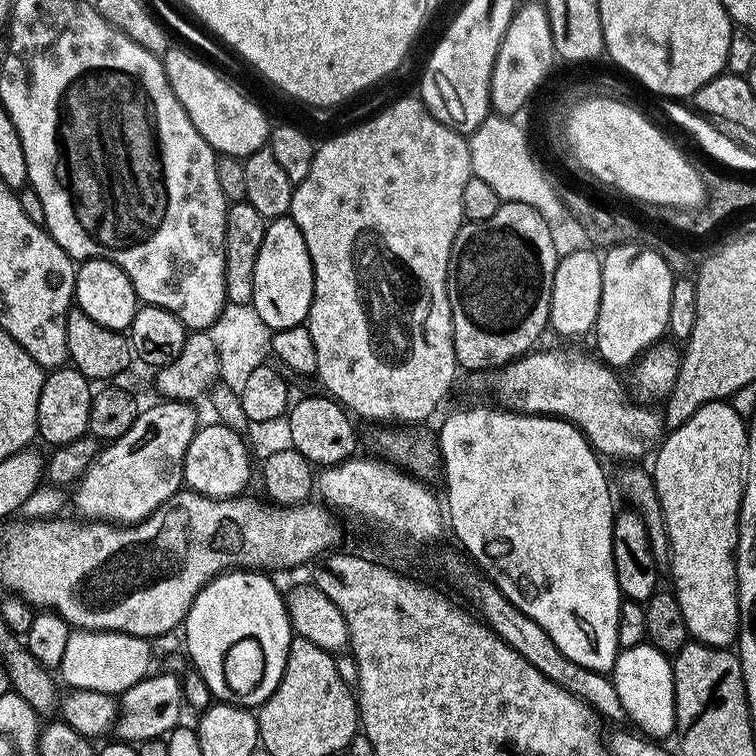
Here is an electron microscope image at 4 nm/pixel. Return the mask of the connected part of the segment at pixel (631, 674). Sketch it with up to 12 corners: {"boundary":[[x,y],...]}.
{"boundary":[[647,642],[621,647],[610,679],[655,736],[677,731],[672,660]]}

